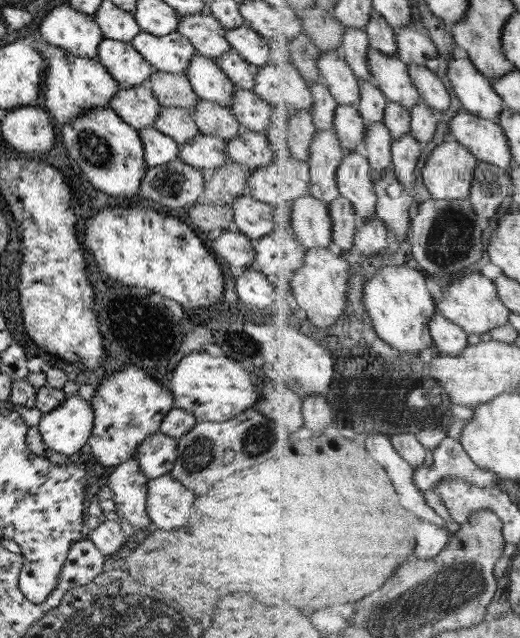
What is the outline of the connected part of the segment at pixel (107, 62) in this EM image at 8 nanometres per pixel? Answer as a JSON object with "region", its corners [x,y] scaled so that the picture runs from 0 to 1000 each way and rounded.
{"region":[[[196,60],[185,72],[185,94],[233,138],[281,133],[292,105],[250,66]]]}

